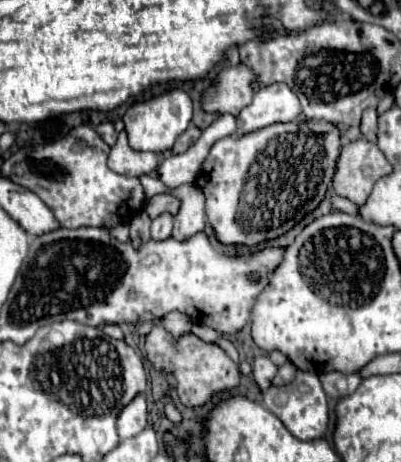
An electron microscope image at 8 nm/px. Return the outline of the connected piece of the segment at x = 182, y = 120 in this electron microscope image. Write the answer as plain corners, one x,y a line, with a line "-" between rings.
173,88
169,92
163,92
155,98
151,98
151,100
131,104
123,116
123,122
125,122
125,130
129,136
131,148
151,150
155,154
171,150
177,136
181,132
185,132
185,128
191,122
191,98
183,90

